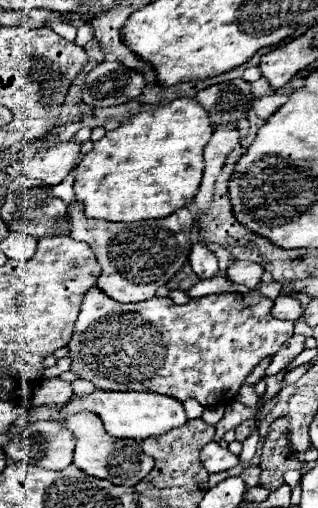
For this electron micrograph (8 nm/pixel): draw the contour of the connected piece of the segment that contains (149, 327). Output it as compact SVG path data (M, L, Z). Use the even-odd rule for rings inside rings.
M96 286L84 296L80 316L70 340L72 370L94 382L98 390L148 390L172 396L180 402L196 398L202 406L228 406L234 402L246 376L292 336L294 322L278 320L270 314L274 300L262 296L256 290L246 294L224 292L202 296L180 306L170 298L150 298L134 304L120 304L100 292Z

